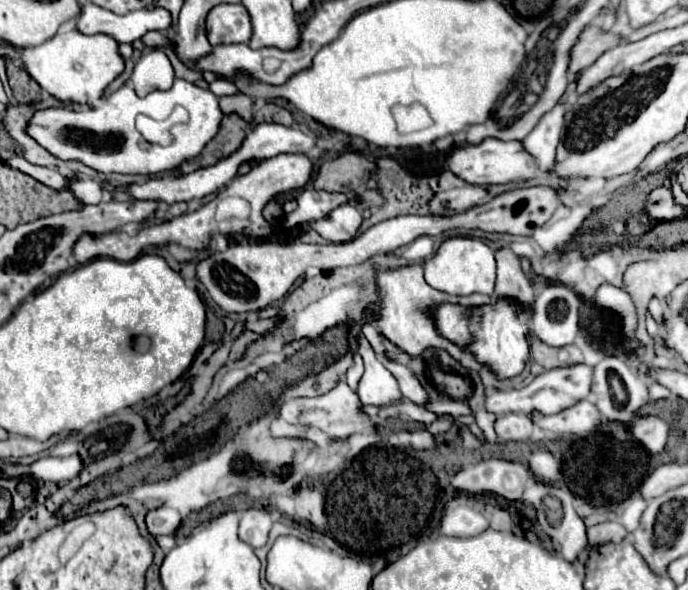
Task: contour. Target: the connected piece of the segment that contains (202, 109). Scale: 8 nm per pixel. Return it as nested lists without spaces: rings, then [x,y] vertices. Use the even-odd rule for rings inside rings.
[[[174,80],[174,86],[166,92],[152,92],[144,98],[136,96],[134,88],[124,84],[114,94],[102,98],[94,106],[82,108],[44,108],[36,110],[26,122],[26,132],[42,148],[60,160],[78,160],[98,172],[120,172],[120,174],[158,174],[166,170],[176,170],[182,162],[192,160],[218,132],[222,122],[222,110],[218,106],[218,96],[208,88],[200,88],[188,80]],[[176,106],[188,110],[190,118],[184,124],[178,124],[172,142],[168,146],[150,144],[136,130],[136,116],[170,116]]]

